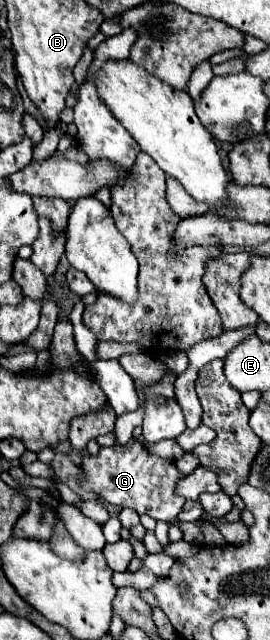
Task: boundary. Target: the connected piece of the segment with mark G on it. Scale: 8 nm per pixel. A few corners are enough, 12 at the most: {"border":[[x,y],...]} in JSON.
{"border":[[142,443],[82,457],[100,499],[176,523],[182,473]]}

